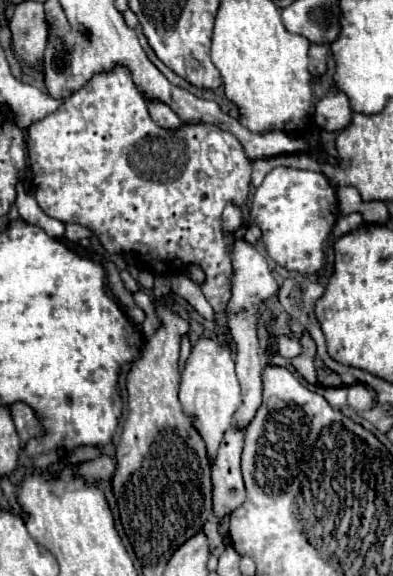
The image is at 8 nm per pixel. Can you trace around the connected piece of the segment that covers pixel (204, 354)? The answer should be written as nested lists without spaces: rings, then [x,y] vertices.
[[[198,339],[198,343],[192,347],[192,353],[186,361],[182,383],[180,383],[180,403],[186,415],[192,417],[196,431],[206,443],[206,449],[210,453],[210,459],[214,459],[214,453],[224,437],[224,431],[232,423],[232,415],[242,403],[240,395],[240,383],[236,379],[234,361],[226,347],[218,345],[212,339]]]

